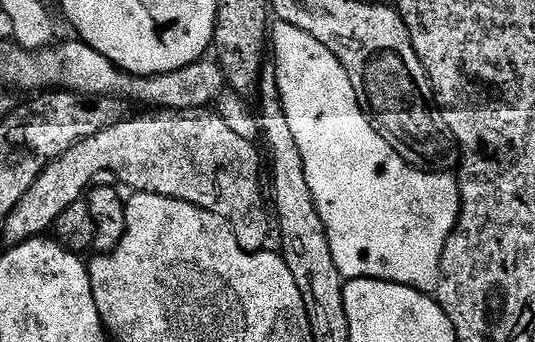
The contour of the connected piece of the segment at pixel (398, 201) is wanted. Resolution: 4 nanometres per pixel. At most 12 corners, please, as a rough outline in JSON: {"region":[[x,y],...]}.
{"region":[[340,59],[272,64],[342,278],[437,290],[462,206],[374,130]]}

